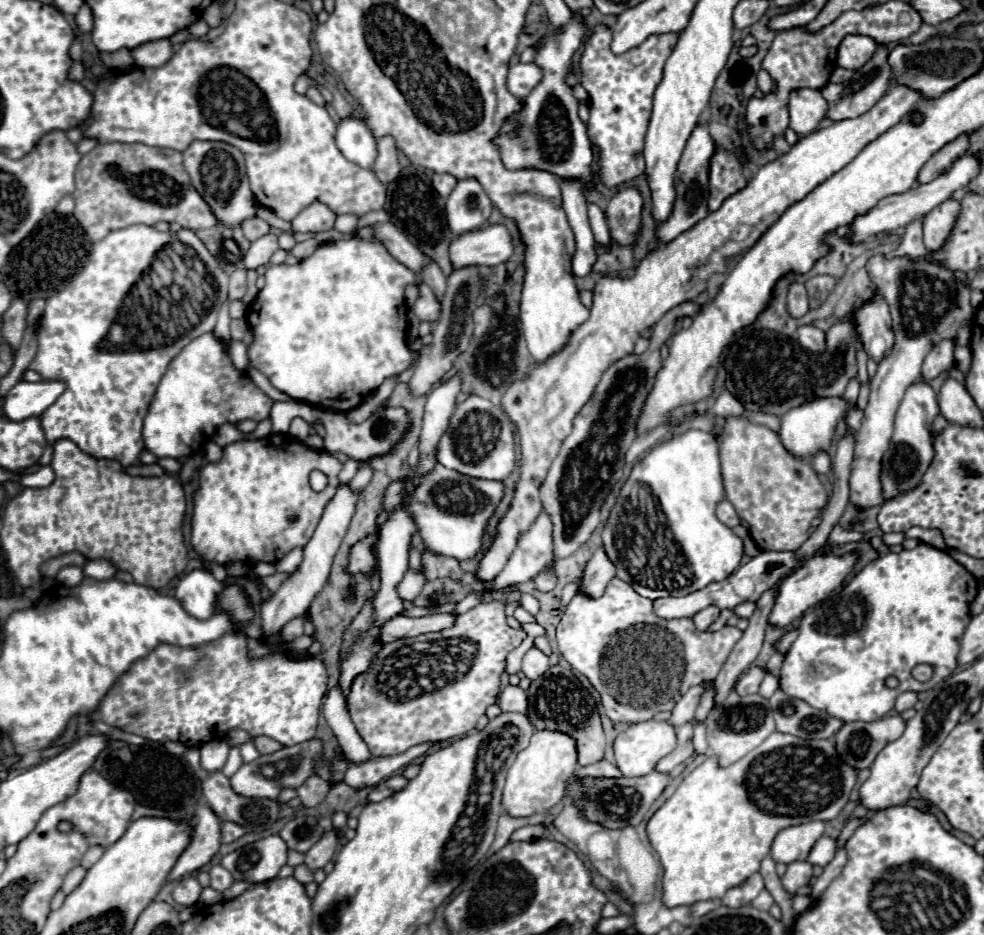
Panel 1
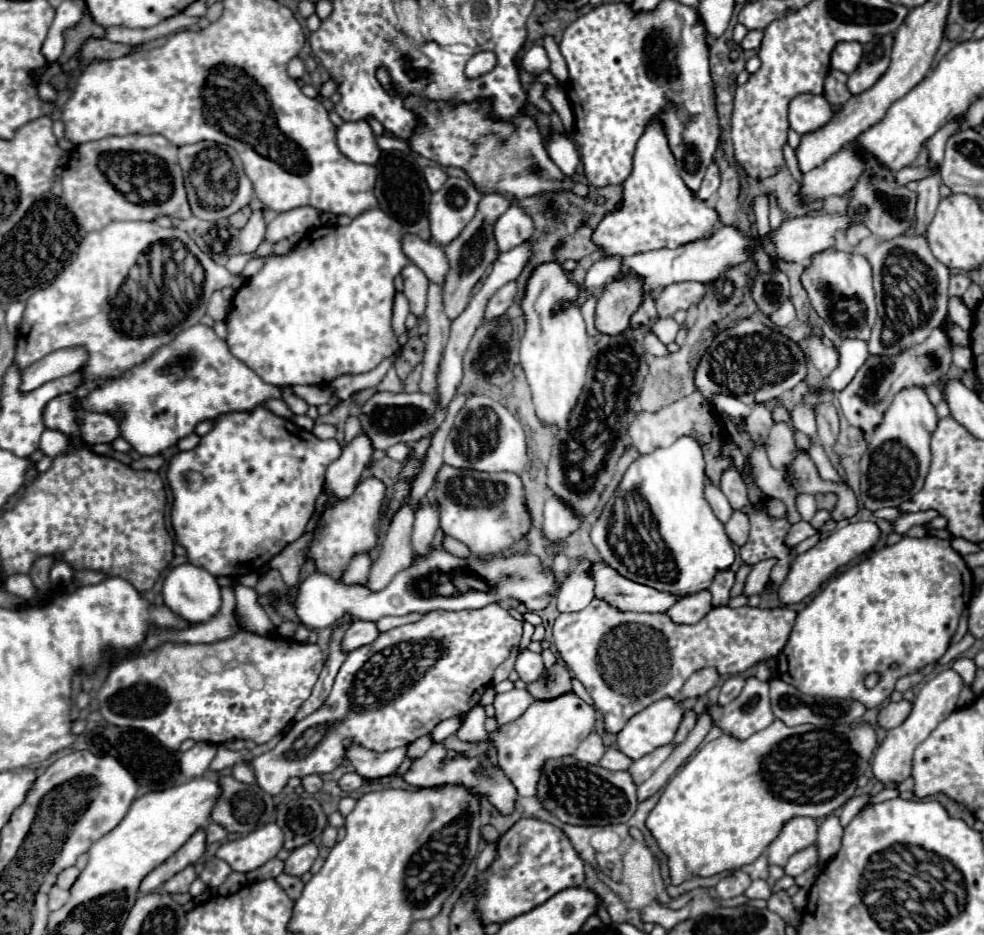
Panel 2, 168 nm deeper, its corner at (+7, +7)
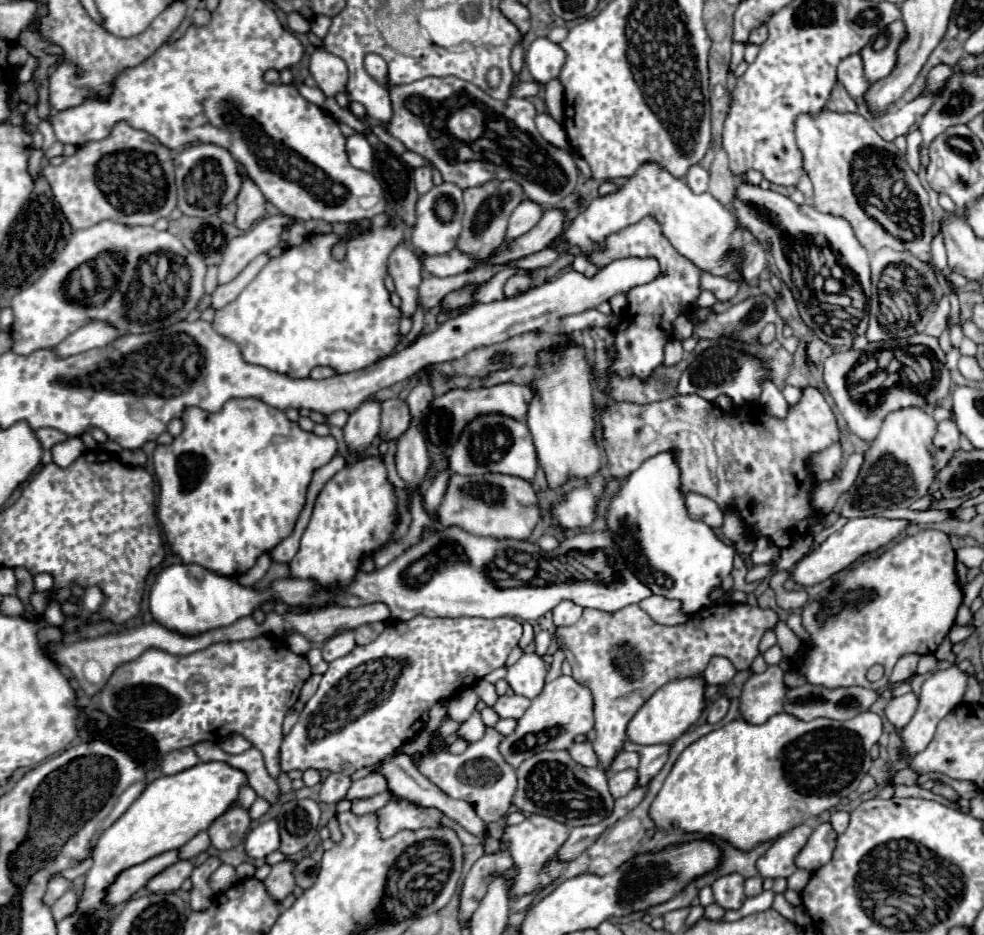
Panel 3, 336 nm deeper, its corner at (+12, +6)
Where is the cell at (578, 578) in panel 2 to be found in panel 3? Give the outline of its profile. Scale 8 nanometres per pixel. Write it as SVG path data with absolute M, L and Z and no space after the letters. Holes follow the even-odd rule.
M564 600L564 602L560 602L554 610L552 610L552 614L554 614L554 624L556 626L570 626L570 624L574 624L580 616L582 616L582 606L576 606L572 600Z

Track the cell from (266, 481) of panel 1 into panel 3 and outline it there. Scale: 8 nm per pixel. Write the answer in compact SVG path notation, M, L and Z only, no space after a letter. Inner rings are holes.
M236 398L236 400L228 400L224 404L224 408L220 412L206 412L200 408L188 408L182 416L184 422L184 432L180 436L174 438L172 444L168 446L158 446L154 450L154 470L160 482L160 498L158 498L158 520L164 528L164 534L172 546L172 550L182 558L184 564L200 564L208 570L212 570L214 574L220 576L242 576L244 572L248 572L256 560L260 558L260 554L270 552L274 546L278 546L284 538L288 538L288 534L292 534L292 526L296 524L296 518L300 514L300 510L304 508L306 502L306 488L308 482L312 480L312 474L328 464L334 456L336 456L336 440L332 436L316 436L314 432L304 432L296 422L290 422L282 410L276 410L256 398Z

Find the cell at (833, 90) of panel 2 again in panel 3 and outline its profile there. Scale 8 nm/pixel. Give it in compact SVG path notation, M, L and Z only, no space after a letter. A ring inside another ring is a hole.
M836 82L836 86L832 88L832 94L830 94L828 102L826 102L826 108L834 110L834 112L854 112L856 110L856 102L844 90L844 84Z

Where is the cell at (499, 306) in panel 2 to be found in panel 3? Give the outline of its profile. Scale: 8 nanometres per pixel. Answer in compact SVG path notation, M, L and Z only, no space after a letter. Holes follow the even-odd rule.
M512 276L504 284L504 298L516 298L516 294L524 294L524 290L532 288L530 276Z

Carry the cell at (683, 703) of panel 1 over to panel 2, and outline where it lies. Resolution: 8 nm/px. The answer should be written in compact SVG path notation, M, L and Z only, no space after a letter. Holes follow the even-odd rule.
M701 669L693 673L687 683L681 689L681 697L703 697L709 689L713 689L719 683L721 675L717 669Z

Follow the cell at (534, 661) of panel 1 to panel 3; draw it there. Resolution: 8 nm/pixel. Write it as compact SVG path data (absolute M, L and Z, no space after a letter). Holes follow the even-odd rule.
M526 652L514 666L508 668L506 680L520 696L534 698L542 692L546 678L546 664L536 652Z

